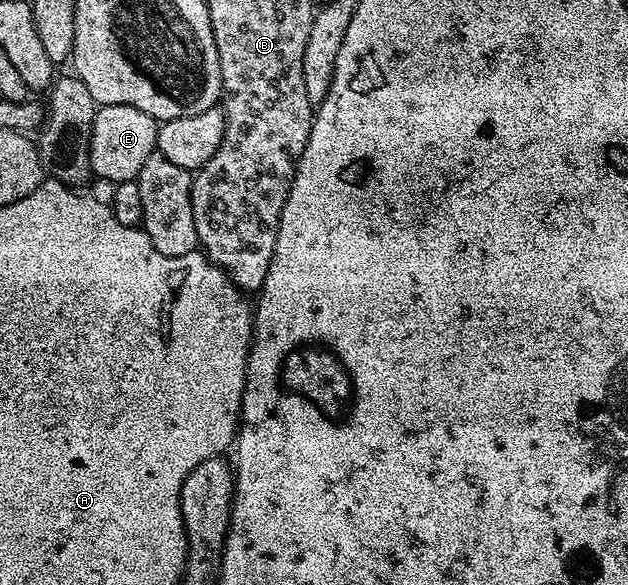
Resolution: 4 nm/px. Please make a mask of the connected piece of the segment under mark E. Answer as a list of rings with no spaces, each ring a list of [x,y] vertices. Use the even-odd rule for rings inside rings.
[[[102,104],[97,109],[93,125],[89,131],[89,157],[91,173],[101,180],[110,180],[110,185],[136,181],[143,162],[147,162],[157,152],[157,130],[159,121],[151,114],[135,106],[122,104]]]

